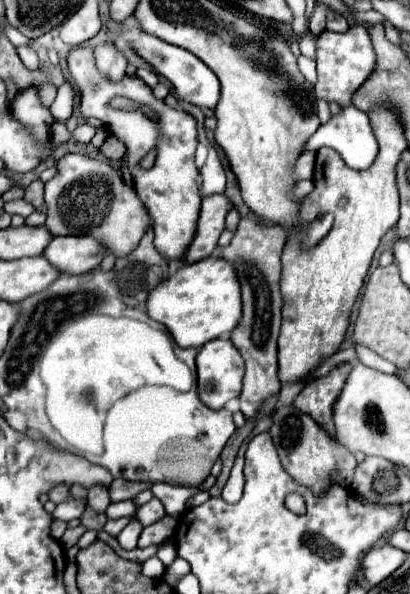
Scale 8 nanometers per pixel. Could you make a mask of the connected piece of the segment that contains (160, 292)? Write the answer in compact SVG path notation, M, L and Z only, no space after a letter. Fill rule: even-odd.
M209 256L195 264L181 266L173 276L157 284L147 300L149 318L161 322L171 332L181 348L201 348L205 342L229 334L241 318L241 292L233 266L219 258Z

